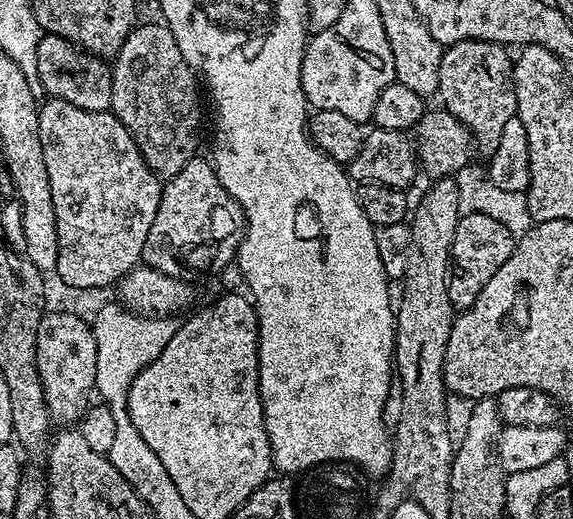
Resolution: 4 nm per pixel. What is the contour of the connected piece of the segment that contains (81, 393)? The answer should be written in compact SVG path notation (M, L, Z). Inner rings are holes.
M48 309L37 324L37 348L35 351L37 352L37 372L41 376L41 384L45 392L48 419L52 423L78 423L89 409L97 376L97 340L91 331L91 322L88 319L78 318L77 315L70 314L67 310Z

